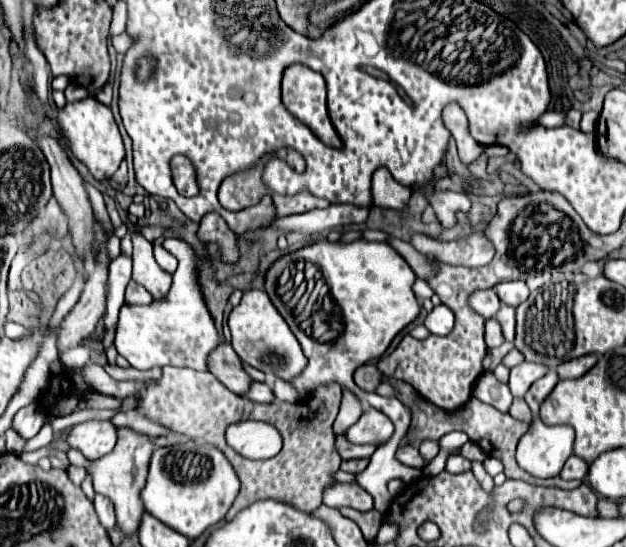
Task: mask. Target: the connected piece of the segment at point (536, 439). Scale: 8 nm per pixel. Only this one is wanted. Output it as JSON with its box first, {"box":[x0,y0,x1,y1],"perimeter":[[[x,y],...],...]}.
{"box":[517,419,573,477],"perimeter":[[[533,419],[517,445],[517,463],[533,477],[555,477],[573,453],[573,429],[569,425],[545,425]]]}

